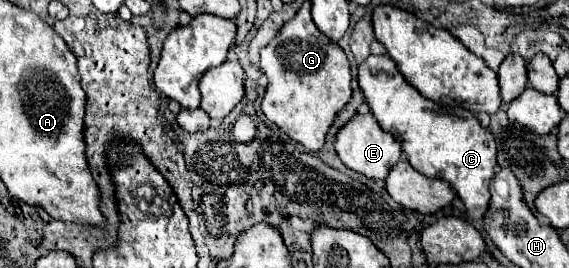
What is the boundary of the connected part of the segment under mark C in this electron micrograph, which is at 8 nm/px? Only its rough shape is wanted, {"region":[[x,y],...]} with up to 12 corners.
{"region":[[389,56],[359,64],[379,126],[481,220],[497,144],[421,96]]}

